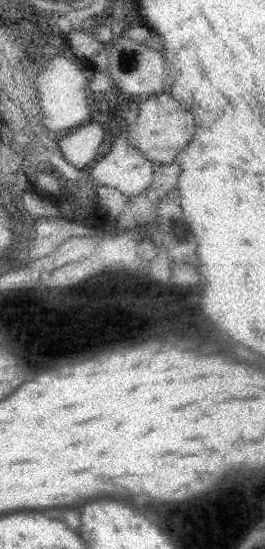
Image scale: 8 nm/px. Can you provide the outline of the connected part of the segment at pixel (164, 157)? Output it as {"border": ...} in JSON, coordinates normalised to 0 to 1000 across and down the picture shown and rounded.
{"border":[[[626,166],[517,182],[513,197],[521,197],[521,215],[487,230],[506,266],[574,295],[649,299],[732,248],[740,237],[732,204],[702,200],[653,175],[626,171]]]}

